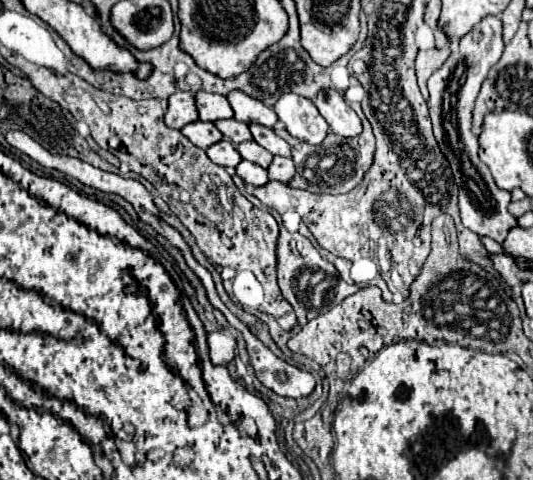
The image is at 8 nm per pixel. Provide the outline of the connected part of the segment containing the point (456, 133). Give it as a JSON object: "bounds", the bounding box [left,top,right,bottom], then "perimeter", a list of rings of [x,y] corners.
{"bounds":[427,17,517,243],"perimeter":[[[497,17],[481,19],[467,35],[463,35],[457,49],[449,55],[443,67],[429,77],[429,83],[427,83],[433,133],[443,155],[447,157],[453,169],[453,177],[459,187],[461,221],[473,233],[481,237],[491,237],[497,243],[503,243],[503,239],[507,237],[507,231],[511,231],[511,227],[517,227],[517,217],[507,211],[511,195],[507,191],[501,191],[495,185],[489,167],[477,155],[479,143],[477,143],[477,137],[471,133],[471,125],[473,125],[471,113],[475,107],[475,97],[481,89],[481,81],[487,77],[489,69],[503,55],[501,33],[503,33],[503,25]]]}

